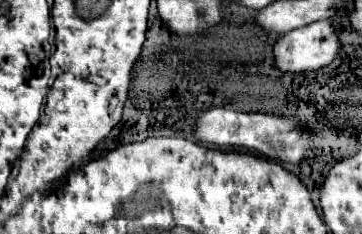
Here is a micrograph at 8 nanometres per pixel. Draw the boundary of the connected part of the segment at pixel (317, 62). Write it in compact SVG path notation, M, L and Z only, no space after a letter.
M317 21L299 29L293 29L279 37L273 45L273 63L281 73L303 73L303 71L317 71L323 65L329 65L339 55L341 43L337 39L337 31L333 29L331 21Z

